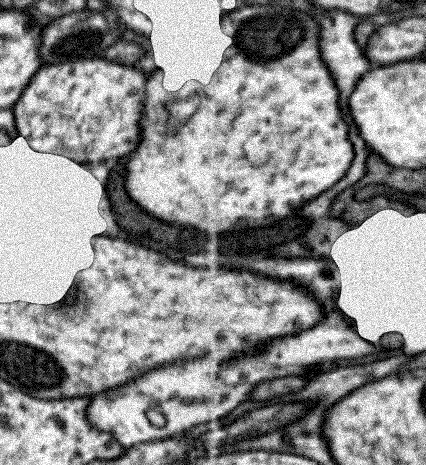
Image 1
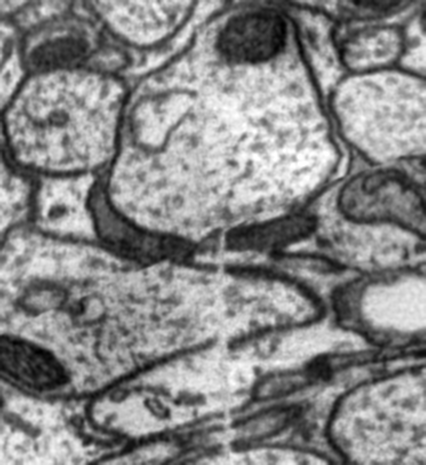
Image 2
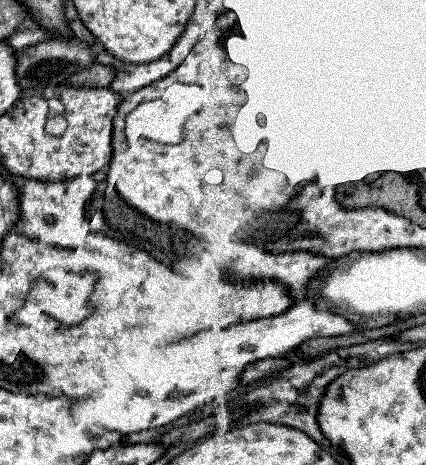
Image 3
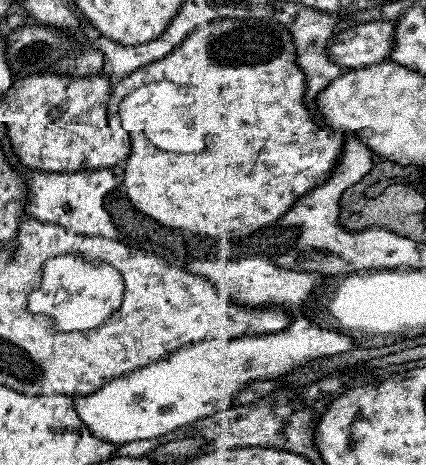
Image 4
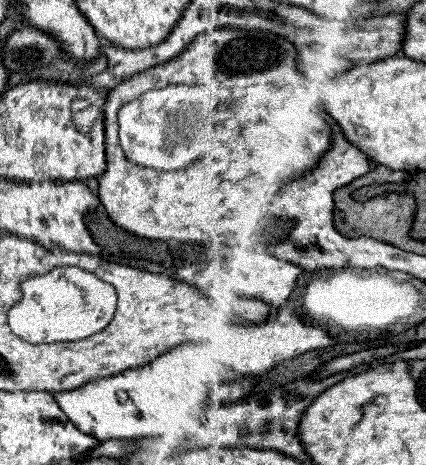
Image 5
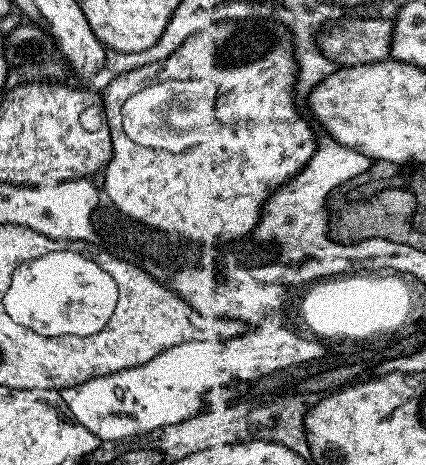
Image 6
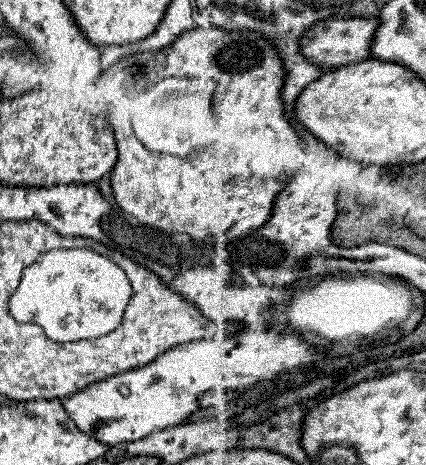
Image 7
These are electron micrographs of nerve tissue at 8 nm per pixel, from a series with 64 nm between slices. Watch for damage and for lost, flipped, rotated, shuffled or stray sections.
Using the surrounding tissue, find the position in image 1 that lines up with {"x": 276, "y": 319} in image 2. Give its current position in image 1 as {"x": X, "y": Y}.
{"x": 264, "y": 328}

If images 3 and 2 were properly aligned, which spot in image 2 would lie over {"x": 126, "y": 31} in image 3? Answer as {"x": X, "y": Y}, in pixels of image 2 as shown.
{"x": 127, "y": 15}

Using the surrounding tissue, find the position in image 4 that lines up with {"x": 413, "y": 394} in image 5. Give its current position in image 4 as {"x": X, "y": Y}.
{"x": 422, "y": 407}

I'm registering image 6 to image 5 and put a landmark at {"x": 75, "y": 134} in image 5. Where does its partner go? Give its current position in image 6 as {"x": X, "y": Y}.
{"x": 84, "y": 130}

